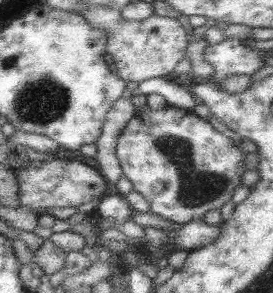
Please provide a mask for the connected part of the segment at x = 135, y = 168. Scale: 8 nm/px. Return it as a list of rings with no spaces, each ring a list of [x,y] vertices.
[[[148,106],[137,112],[118,137],[116,154],[123,170],[123,176],[133,184],[133,190],[140,192],[149,202],[152,214],[161,216],[176,224],[186,224],[204,218],[210,210],[220,210],[242,184],[242,175],[247,171],[244,165],[247,147],[240,146],[233,139],[212,127],[208,120],[196,116],[192,111],[178,111],[170,106],[152,110]]]

